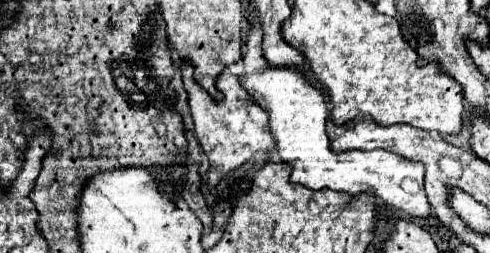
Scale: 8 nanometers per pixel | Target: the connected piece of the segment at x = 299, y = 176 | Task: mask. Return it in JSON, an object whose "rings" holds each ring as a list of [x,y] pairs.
{"rings":[[[249,26],[243,56],[245,74],[241,76],[241,84],[253,102],[263,106],[269,114],[269,128],[275,136],[281,160],[293,168],[291,180],[311,190],[329,188],[347,194],[373,192],[387,208],[397,208],[411,216],[429,216],[431,206],[423,188],[425,166],[421,162],[409,162],[403,156],[397,158],[397,154],[387,150],[349,150],[341,154],[333,152],[325,134],[325,118],[329,112],[327,100],[307,82],[303,74],[299,74],[299,70],[267,68],[261,54],[261,38],[263,30],[259,26]]]}

